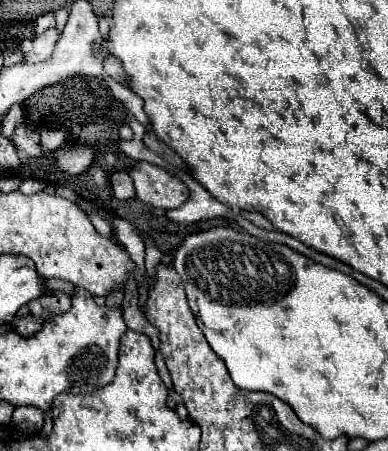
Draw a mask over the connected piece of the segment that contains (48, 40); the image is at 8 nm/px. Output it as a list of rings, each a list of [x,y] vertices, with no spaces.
[[[49,28],[43,34],[35,36],[33,50],[25,56],[25,60],[29,60],[29,62],[45,62],[45,60],[49,60],[51,52],[55,50],[55,44],[57,44],[59,36],[61,36],[61,30],[57,30],[57,28]]]

